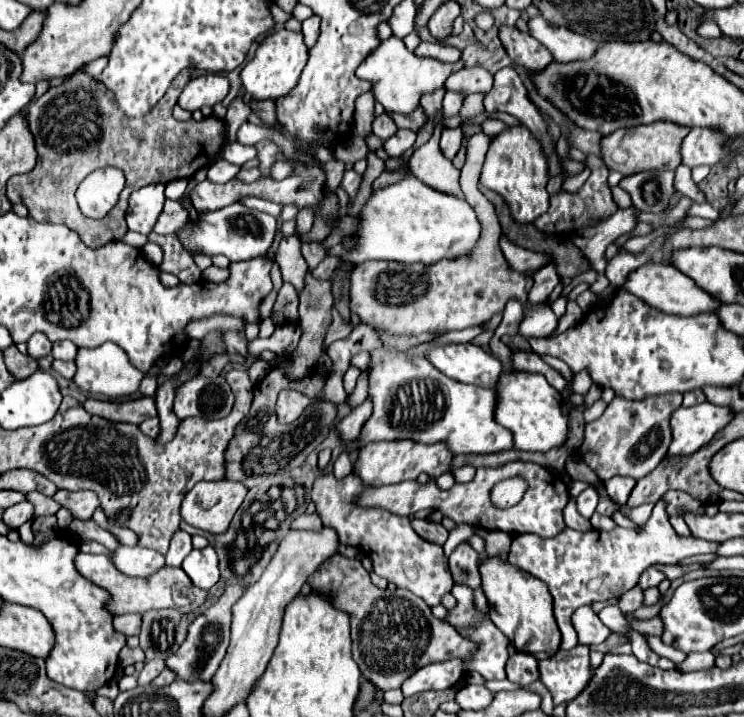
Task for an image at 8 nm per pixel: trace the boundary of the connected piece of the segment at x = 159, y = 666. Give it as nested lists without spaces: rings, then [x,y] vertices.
[[[163,659],[145,661],[143,669],[139,671],[139,685],[149,685],[163,669],[165,669],[165,661],[163,661]]]

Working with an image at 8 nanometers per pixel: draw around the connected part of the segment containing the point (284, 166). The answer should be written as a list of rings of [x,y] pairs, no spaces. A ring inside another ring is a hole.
[[[281,157],[281,159],[277,159],[277,161],[273,163],[271,171],[275,171],[275,177],[273,177],[273,179],[285,179],[285,177],[289,177],[289,175],[293,173],[293,167]]]

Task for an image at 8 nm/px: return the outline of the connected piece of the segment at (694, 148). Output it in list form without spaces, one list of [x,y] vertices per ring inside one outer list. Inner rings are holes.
[[[695,127],[683,139],[683,147],[679,151],[681,153],[681,165],[697,167],[697,165],[717,163],[725,155],[725,149],[723,149],[725,143],[727,143],[727,139],[723,139],[723,135],[719,131]]]

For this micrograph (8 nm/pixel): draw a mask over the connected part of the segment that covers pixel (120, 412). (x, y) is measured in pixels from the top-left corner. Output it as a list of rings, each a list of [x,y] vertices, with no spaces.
[[[89,397],[83,407],[91,415],[99,415],[103,419],[111,421],[121,421],[121,423],[143,423],[145,419],[157,417],[155,411],[155,399],[153,397],[139,397],[139,399],[129,399],[129,401],[99,401]]]

